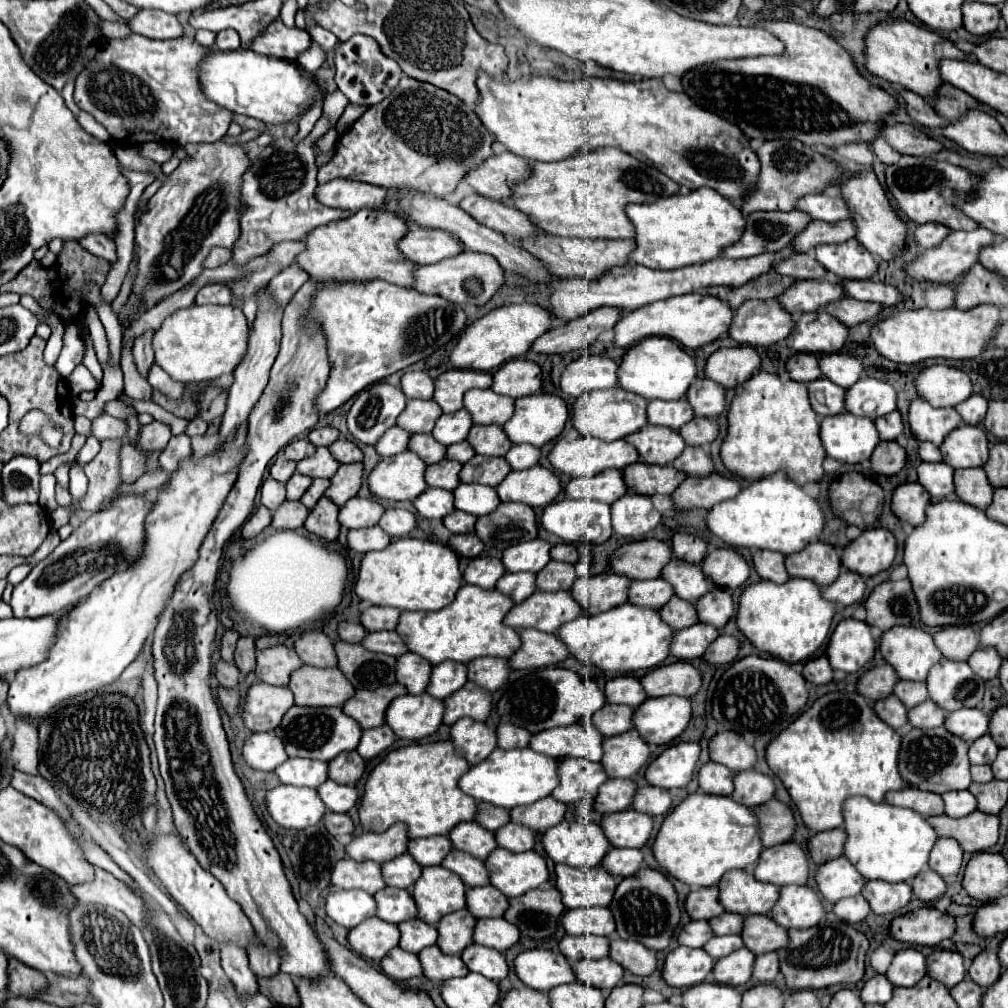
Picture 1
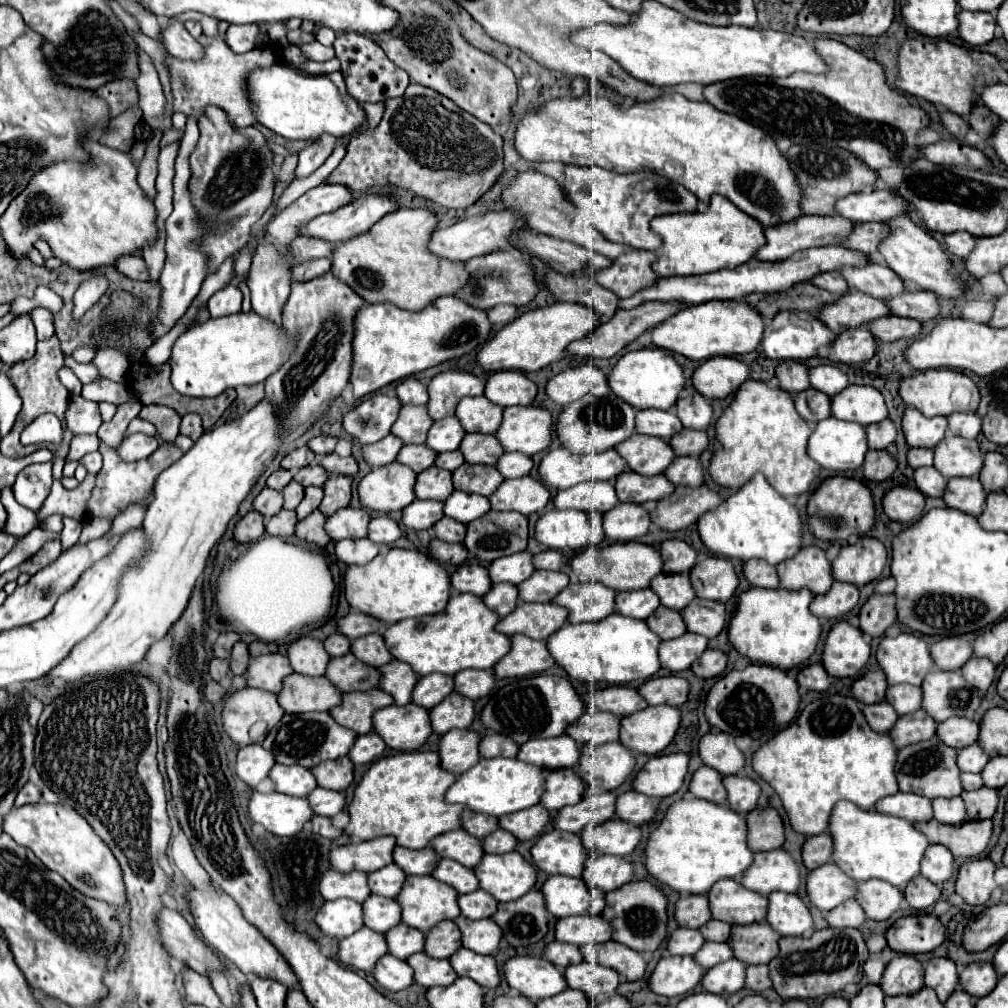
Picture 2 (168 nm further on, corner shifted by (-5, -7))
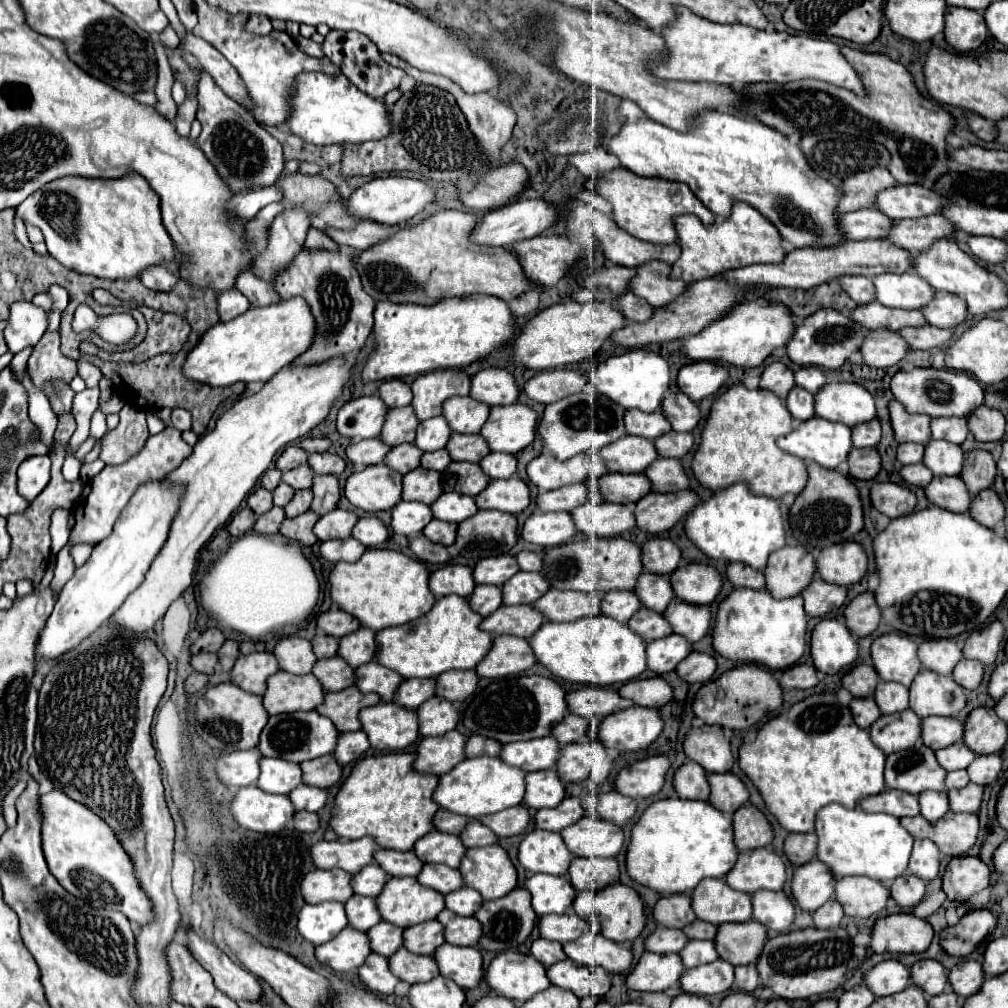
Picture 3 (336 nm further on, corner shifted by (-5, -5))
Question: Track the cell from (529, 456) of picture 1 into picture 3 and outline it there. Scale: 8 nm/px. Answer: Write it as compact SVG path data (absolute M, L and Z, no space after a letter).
M491 452L485 458L481 458L479 466L493 480L511 478L517 470L517 460L515 460L515 456L509 456L505 452Z

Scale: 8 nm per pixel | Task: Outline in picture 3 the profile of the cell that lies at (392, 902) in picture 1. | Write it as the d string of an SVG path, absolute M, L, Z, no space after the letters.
M353 894L345 902L345 914L347 914L349 926L355 930L361 930L361 932L367 932L371 926L381 922L381 918L375 910L375 900L367 898L367 896L359 896L359 894Z

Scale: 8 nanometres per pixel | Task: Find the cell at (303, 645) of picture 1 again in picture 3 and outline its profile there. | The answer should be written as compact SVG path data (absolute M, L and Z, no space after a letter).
M295 636L281 638L273 648L273 656L277 658L279 668L291 674L309 674L317 662L311 650L311 642Z

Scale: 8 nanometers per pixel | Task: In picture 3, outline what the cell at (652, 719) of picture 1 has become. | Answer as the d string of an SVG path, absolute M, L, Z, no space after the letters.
M629 706L619 714L609 714L595 728L595 740L607 750L641 750L647 748L663 730L663 720L657 710Z

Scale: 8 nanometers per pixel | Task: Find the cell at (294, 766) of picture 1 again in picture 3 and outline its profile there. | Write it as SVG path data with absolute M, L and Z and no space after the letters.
M279 758L259 760L259 780L257 786L267 794L289 794L301 784L301 770L293 762L283 762Z

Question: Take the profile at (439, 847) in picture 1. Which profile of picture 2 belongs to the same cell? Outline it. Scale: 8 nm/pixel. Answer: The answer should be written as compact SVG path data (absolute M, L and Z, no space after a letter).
M431 846L421 848L421 850L409 850L409 848L395 848L393 852L393 862L403 868L407 874L433 874L437 868L437 852L431 850Z

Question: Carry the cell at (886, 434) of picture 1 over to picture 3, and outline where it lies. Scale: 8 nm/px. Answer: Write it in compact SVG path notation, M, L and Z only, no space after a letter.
M873 418L869 422L863 422L859 426L853 426L851 432L853 432L853 446L855 448L877 446L879 440L881 440L881 426L879 426L877 418Z

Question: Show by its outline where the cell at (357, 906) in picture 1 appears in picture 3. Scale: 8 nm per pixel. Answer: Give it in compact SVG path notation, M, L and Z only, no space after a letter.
M321 902L321 904L305 904L299 912L297 932L311 944L319 946L329 942L347 926L347 916L343 904L339 902Z

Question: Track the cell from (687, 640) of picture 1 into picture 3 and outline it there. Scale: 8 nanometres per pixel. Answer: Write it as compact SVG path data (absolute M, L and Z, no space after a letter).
M671 634L647 644L647 668L655 674L675 670L675 666L691 652L691 644L679 634Z

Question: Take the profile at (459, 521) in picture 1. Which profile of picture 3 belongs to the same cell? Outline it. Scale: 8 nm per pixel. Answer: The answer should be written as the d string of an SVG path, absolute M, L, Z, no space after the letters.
M431 520L423 534L435 542L435 544L443 544L443 546L451 546L455 542L455 534L457 534L457 524L451 522L443 522L443 520Z

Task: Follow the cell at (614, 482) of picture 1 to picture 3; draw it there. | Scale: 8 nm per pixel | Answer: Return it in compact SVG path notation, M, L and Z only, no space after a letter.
M571 484L557 490L549 490L537 496L537 510L539 512L571 512L575 506L581 506L583 502L589 502L587 486Z

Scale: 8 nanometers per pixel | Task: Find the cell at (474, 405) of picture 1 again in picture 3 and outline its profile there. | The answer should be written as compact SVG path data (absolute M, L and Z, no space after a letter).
M453 396L443 402L443 418L451 426L451 432L475 434L487 420L489 406L475 402L469 396Z

